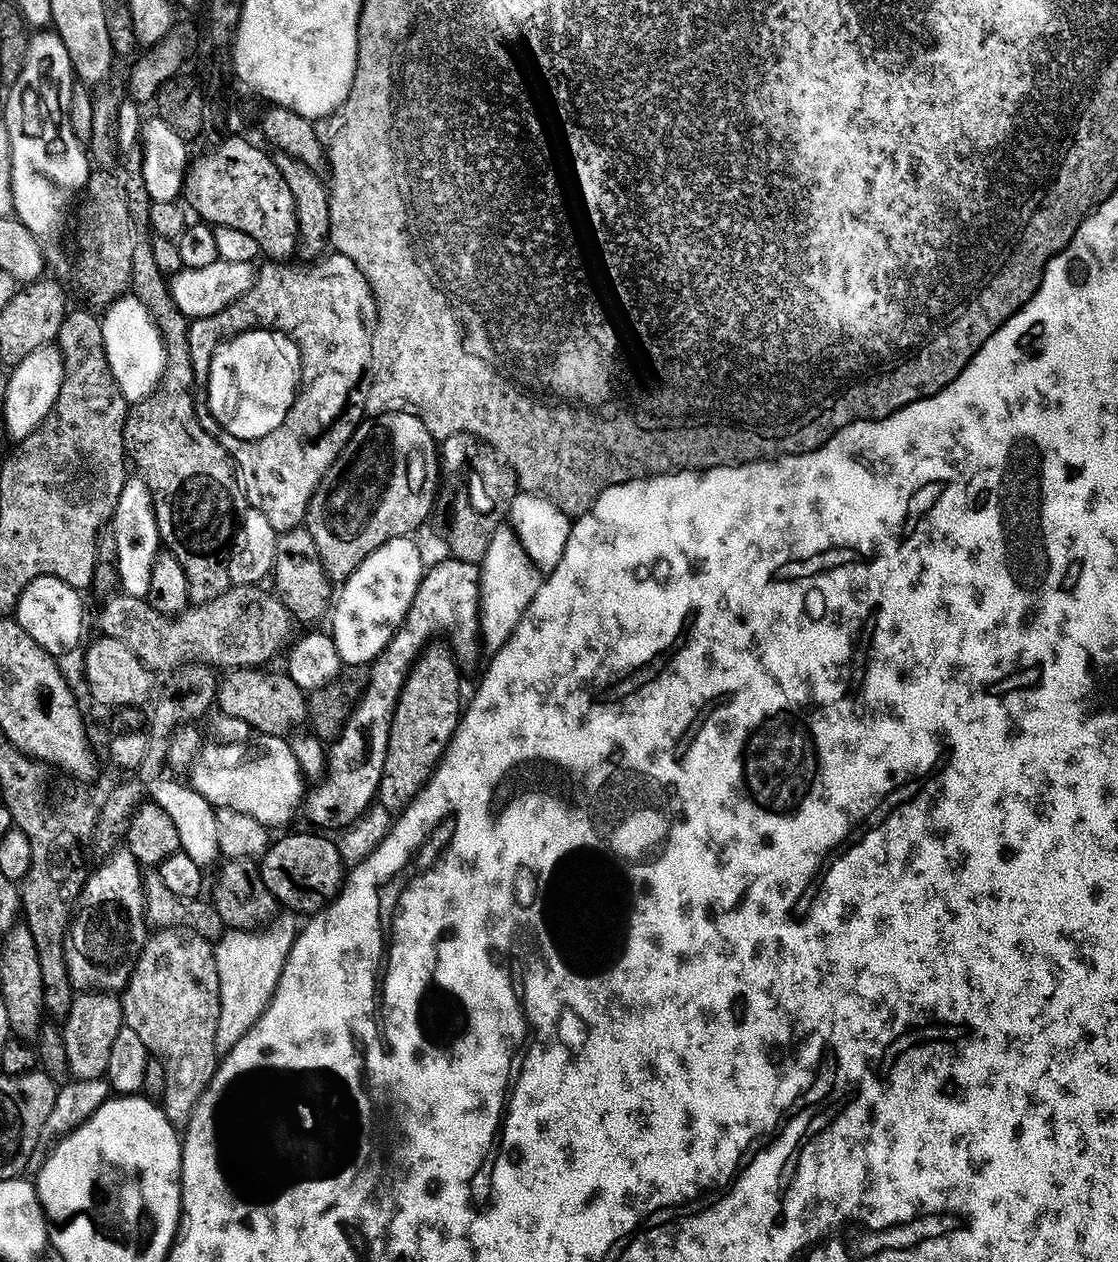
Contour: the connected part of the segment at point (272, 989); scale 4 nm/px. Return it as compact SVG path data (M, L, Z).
M284 920L272 932L230 930L226 934L215 947L221 980L221 1016L215 1050L222 1058L236 1048L238 1042L255 1027L272 1003L296 942L298 928L295 928L292 921Z

